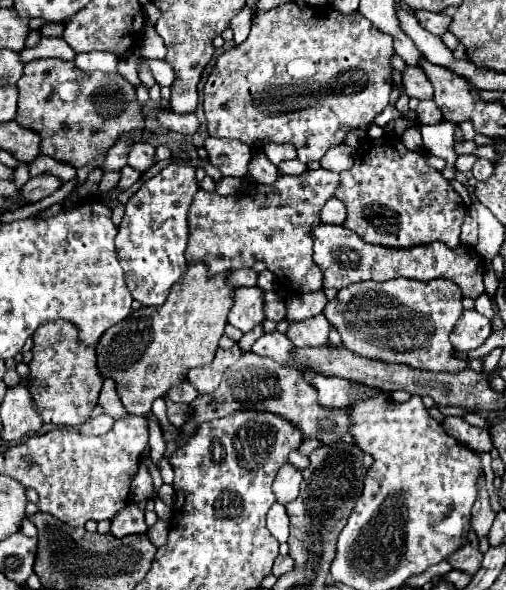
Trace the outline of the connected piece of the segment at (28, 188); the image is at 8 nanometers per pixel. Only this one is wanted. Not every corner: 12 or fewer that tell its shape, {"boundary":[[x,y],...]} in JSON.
{"boundary":[[51,174],[29,178],[21,202],[31,204],[53,194],[63,182]]}

